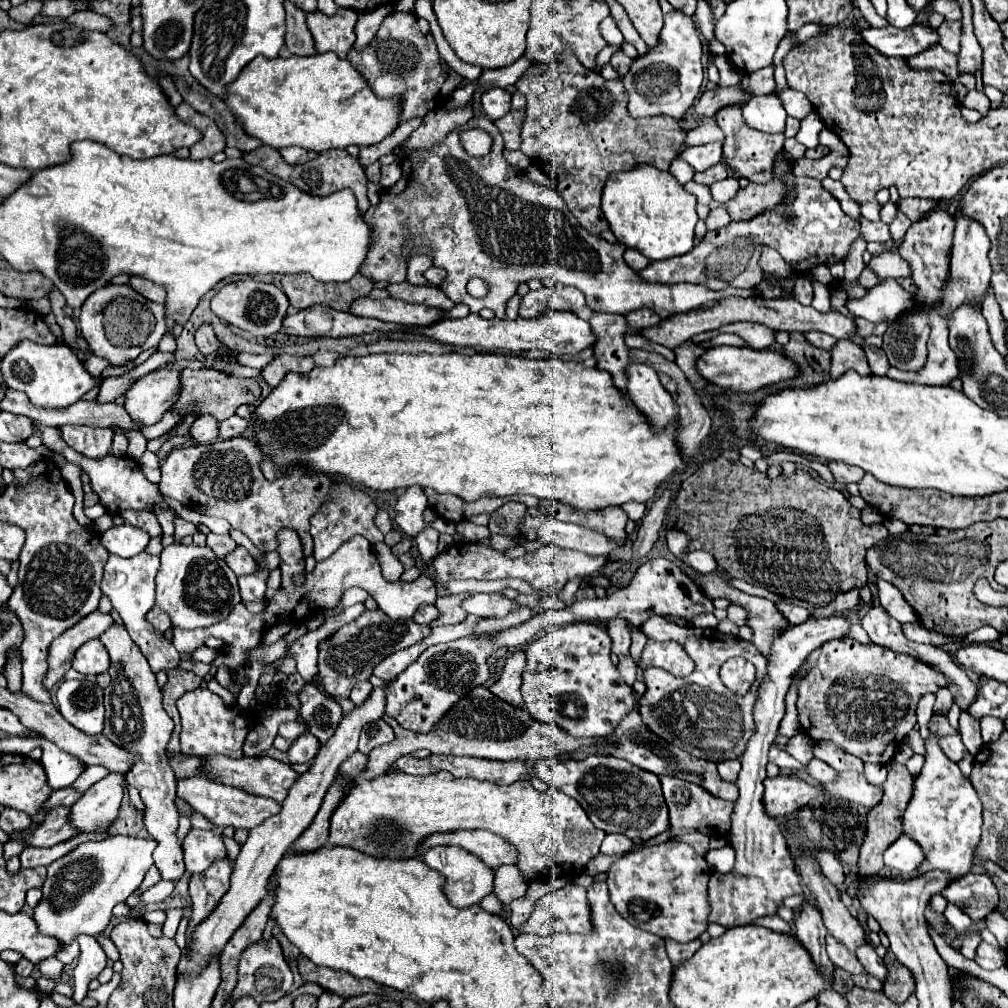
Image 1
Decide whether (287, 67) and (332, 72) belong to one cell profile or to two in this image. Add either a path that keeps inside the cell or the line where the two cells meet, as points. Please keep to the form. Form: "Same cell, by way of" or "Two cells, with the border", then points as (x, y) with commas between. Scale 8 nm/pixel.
Same cell, by way of (327, 78)

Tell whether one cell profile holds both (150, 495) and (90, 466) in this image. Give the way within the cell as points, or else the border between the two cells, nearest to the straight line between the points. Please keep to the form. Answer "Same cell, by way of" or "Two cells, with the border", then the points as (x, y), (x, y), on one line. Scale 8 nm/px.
Same cell, by way of (136, 490)

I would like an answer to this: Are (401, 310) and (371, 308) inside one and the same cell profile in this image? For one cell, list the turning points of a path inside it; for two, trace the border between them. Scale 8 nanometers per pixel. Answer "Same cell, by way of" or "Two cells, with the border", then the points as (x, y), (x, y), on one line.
Same cell, by way of (386, 315)

